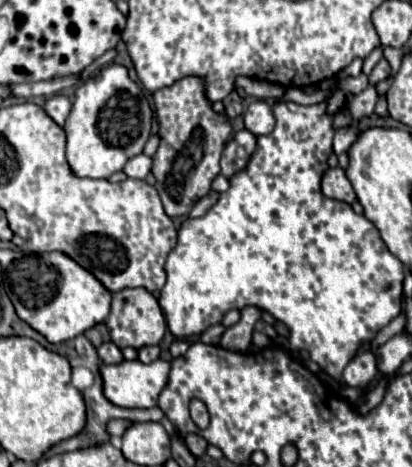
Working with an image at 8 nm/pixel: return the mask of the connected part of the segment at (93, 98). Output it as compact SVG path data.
M108 65L94 77L76 87L76 97L68 121L64 125L68 143L66 159L78 177L108 179L112 173L122 171L126 161L140 155L148 137L152 135L152 107L142 97L142 89L130 79L124 65Z

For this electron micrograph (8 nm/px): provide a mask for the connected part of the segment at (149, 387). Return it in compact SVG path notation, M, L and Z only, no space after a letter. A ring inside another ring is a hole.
M164 359L142 363L142 361L122 361L118 365L100 365L104 379L104 395L118 407L156 407L162 389L168 383L170 363Z

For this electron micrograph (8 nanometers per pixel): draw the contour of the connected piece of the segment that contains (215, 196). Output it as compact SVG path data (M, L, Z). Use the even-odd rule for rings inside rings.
M211 190L205 197L202 197L196 205L194 205L194 209L190 211L190 215L188 217L202 217L214 203L219 199L220 194L216 191Z

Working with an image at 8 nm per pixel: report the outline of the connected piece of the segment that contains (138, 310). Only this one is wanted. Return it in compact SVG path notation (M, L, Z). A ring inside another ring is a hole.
M122 289L112 295L112 307L110 307L110 315L106 319L106 327L108 327L112 343L118 345L120 349L124 349L124 347L140 349L146 345L160 343L160 339L166 331L166 321L164 321L164 313L152 293L148 293L146 289Z

